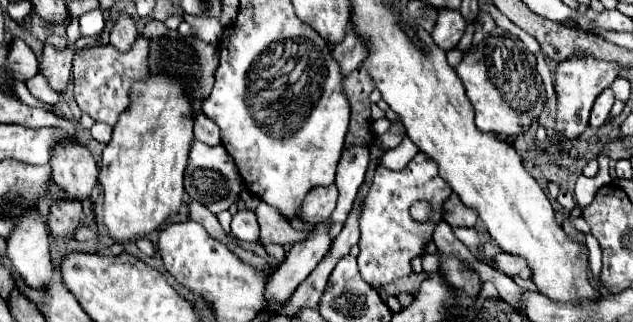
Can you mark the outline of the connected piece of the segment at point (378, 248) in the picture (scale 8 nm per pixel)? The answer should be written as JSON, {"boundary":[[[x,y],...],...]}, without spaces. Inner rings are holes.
{"boundary":[[[417,153],[409,165],[403,171],[391,171],[383,165],[375,171],[375,181],[367,193],[361,217],[359,217],[359,273],[371,287],[385,287],[391,281],[397,281],[401,277],[407,277],[413,273],[411,261],[415,257],[425,255],[427,243],[433,239],[433,229],[443,219],[441,209],[445,199],[449,199],[451,189],[449,185],[439,177],[437,165],[425,157],[425,153]],[[415,201],[429,201],[433,205],[433,213],[439,215],[439,219],[431,219],[429,223],[415,223],[409,219],[409,207]]]}

